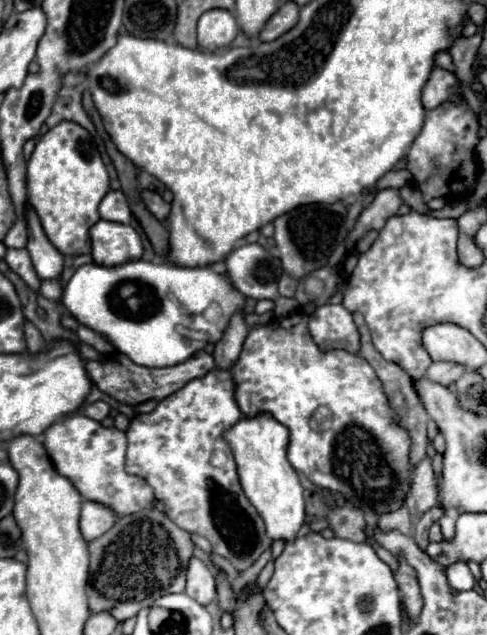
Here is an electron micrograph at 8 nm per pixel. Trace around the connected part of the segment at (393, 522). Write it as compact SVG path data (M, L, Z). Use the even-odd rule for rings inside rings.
M399 508L391 514L383 514L379 518L379 524L383 530L391 530L391 528L397 528L401 530L403 534L409 534L411 532L411 516L407 512L407 508Z

